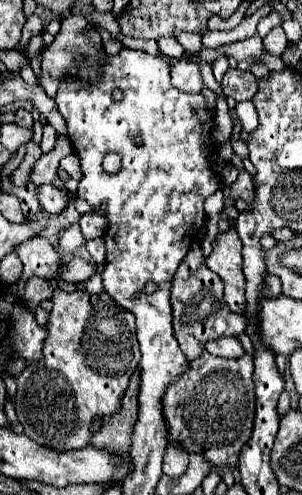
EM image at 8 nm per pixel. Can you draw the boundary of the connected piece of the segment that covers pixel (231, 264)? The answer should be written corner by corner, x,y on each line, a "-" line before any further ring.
229,229
227,233
217,235
213,243
213,251
205,259
205,265
221,277
225,285
223,297
229,309
233,313
243,315
245,313
245,275
241,269
241,245
235,229

